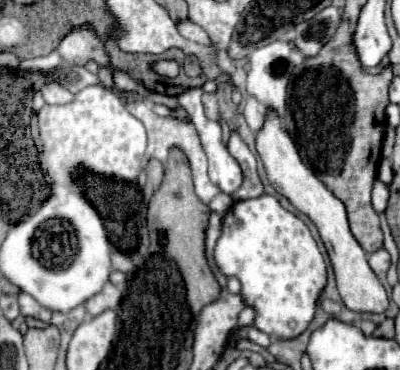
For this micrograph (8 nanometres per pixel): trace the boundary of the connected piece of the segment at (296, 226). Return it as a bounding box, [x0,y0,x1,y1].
[215,195,327,339]

